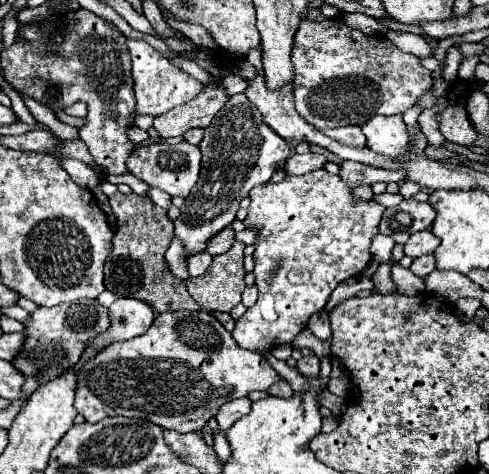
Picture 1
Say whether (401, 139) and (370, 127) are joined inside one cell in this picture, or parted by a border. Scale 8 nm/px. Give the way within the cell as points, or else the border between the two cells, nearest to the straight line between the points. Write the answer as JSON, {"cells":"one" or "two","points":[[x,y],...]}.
{"cells":"one","points":[[373,135]]}

